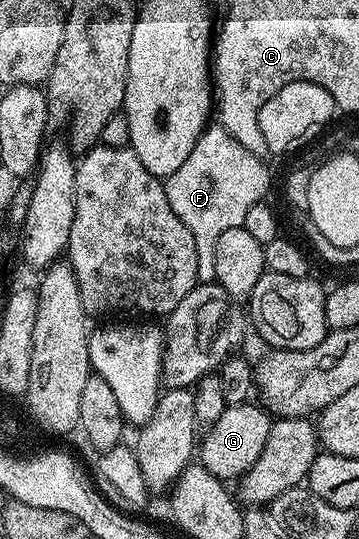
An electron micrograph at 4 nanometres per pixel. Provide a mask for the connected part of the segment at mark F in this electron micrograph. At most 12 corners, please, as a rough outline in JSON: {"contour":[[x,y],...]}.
{"contour":[[216,122],[164,177],[191,230],[197,279],[215,241],[266,199],[269,168]]}

